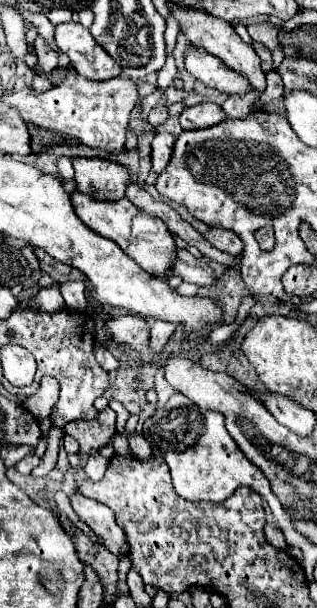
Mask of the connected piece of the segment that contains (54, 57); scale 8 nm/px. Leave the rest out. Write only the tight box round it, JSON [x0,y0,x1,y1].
[34,37,60,73]

